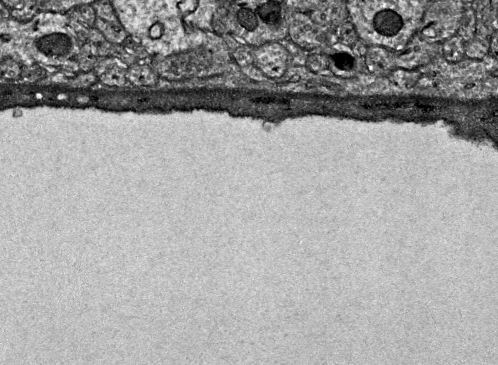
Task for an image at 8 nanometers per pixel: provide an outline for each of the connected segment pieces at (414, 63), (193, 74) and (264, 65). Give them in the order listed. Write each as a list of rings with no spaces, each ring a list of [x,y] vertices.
[[[417,33],[403,49],[391,50],[393,67],[406,70],[425,65],[438,54],[441,54],[441,43],[428,42]]]
[[[209,31],[208,34],[208,41],[202,46],[166,57],[160,55],[150,56],[140,42],[134,41],[131,36],[128,36],[122,45],[134,54],[138,61],[148,61],[148,64],[160,78],[169,81],[189,78],[206,78],[223,73],[233,61],[221,35],[216,34],[214,31]]]
[[[278,41],[267,42],[253,49],[255,65],[269,78],[279,78],[290,65],[290,54]]]

